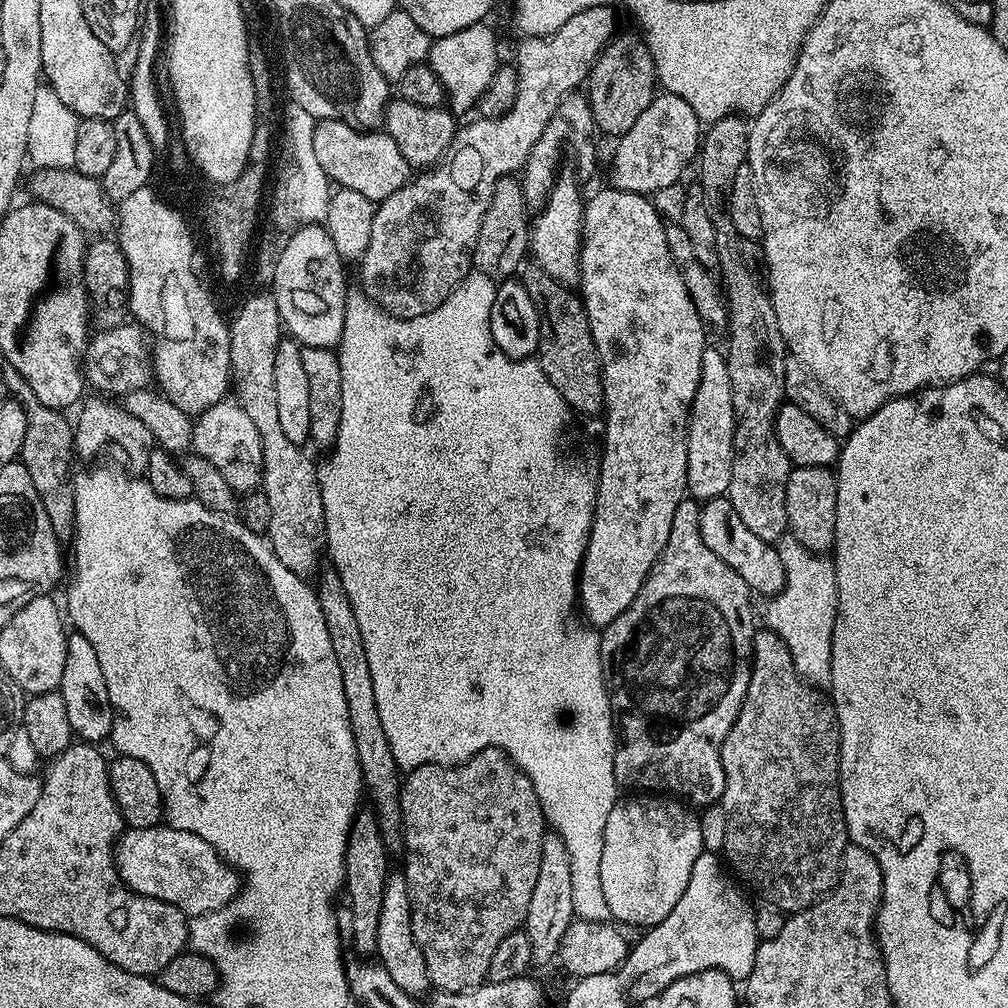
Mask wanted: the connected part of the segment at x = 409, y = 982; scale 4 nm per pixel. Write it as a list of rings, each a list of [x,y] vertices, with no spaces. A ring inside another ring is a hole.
[[[400,874],[389,875],[384,881],[382,914],[378,918],[378,942],[375,955],[378,957],[379,964],[386,970],[386,974],[394,978],[395,984],[407,996],[420,998],[424,991],[432,988],[432,979],[426,970],[426,958],[422,958],[422,950],[418,950],[418,942],[414,942],[408,883]]]

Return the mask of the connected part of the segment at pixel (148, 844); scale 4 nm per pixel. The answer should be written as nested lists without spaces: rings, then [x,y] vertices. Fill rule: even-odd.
[[[171,826],[121,831],[114,855],[118,874],[130,891],[158,898],[182,910],[189,918],[219,912],[235,901],[242,884],[241,873],[225,864],[220,853],[204,837]]]

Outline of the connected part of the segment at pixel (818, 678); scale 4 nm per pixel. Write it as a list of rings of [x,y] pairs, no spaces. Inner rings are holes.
[[[785,535],[778,551],[788,577],[784,588],[768,604],[768,624],[771,631],[786,642],[794,666],[813,686],[827,685],[832,678],[832,635],[836,621],[836,565],[827,555],[811,552],[802,542]]]

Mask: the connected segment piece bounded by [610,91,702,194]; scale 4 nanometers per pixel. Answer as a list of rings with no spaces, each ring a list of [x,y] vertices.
[[[661,91],[652,97],[650,106],[642,110],[638,122],[634,122],[634,126],[630,126],[630,130],[626,130],[626,134],[615,141],[611,187],[619,188],[622,192],[655,193],[658,187],[656,175],[662,172],[656,156],[688,156],[695,161],[701,148],[701,139],[702,121],[694,114],[690,102],[682,102],[682,98]]]

